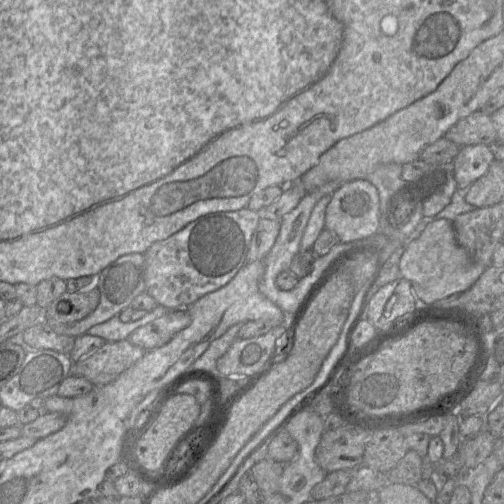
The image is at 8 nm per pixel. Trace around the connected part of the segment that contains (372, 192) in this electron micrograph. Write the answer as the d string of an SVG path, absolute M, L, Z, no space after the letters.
M356 179L341 185L331 197L326 208L324 228L334 232L340 243L368 238L378 232L379 197L377 189L364 179Z

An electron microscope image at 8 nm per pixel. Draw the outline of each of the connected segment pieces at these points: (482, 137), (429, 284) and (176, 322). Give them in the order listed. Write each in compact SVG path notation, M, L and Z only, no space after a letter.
M481 110L459 120L444 135L459 147L490 145L498 139L491 117Z
M440 219L427 224L420 235L404 247L399 262L400 276L411 283L416 297L427 305L452 294L468 290L485 269L485 266L474 262L466 250L459 245L453 223L447 219Z
M170 311L136 328L125 340L148 351L164 345L189 324L186 311Z

